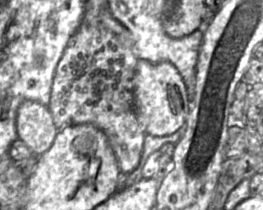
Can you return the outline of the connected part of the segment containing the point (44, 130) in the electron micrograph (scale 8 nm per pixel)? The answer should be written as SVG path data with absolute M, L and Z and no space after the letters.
M31 100L20 104L16 115L17 139L23 141L33 155L45 153L51 147L57 132L47 106Z

